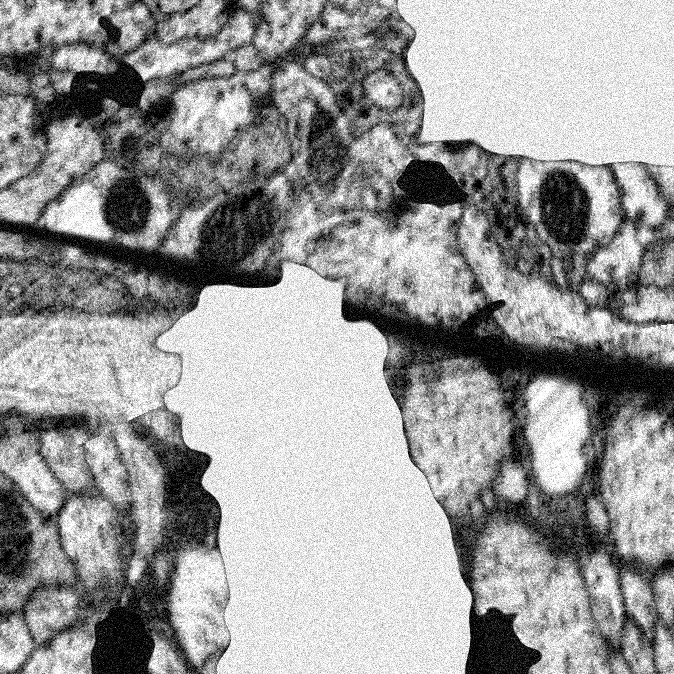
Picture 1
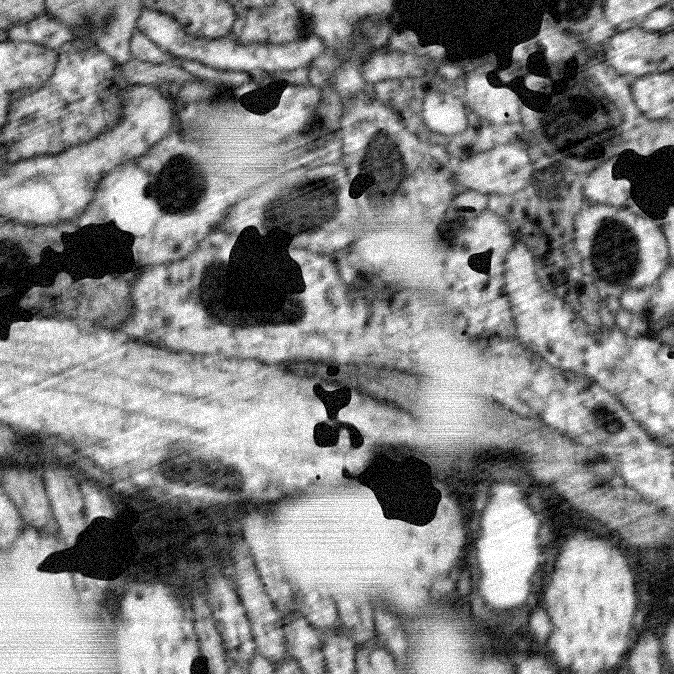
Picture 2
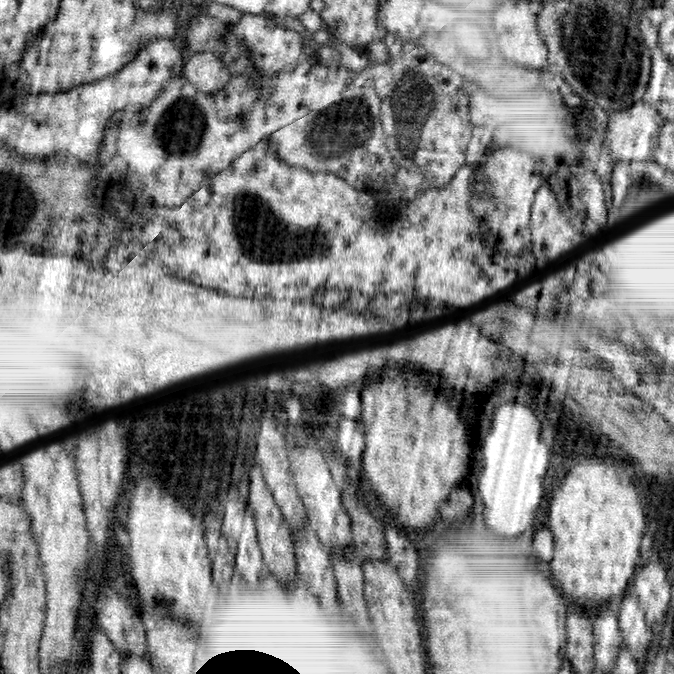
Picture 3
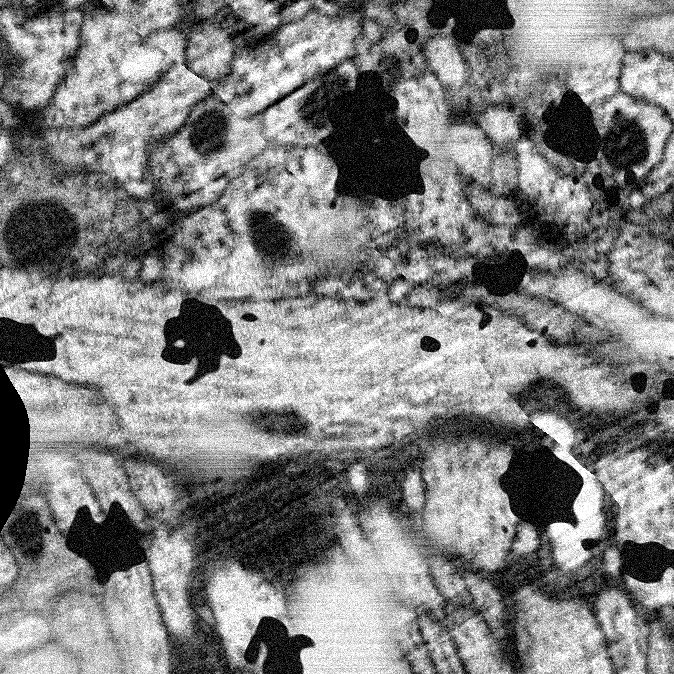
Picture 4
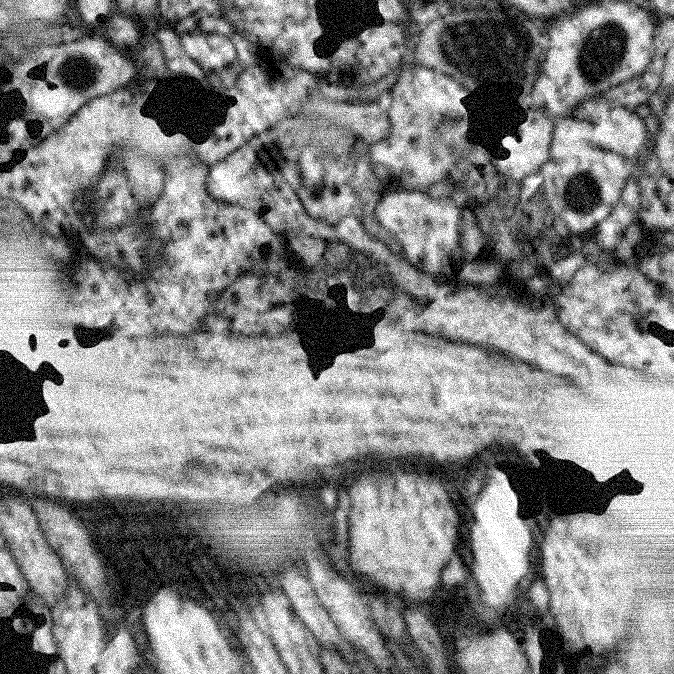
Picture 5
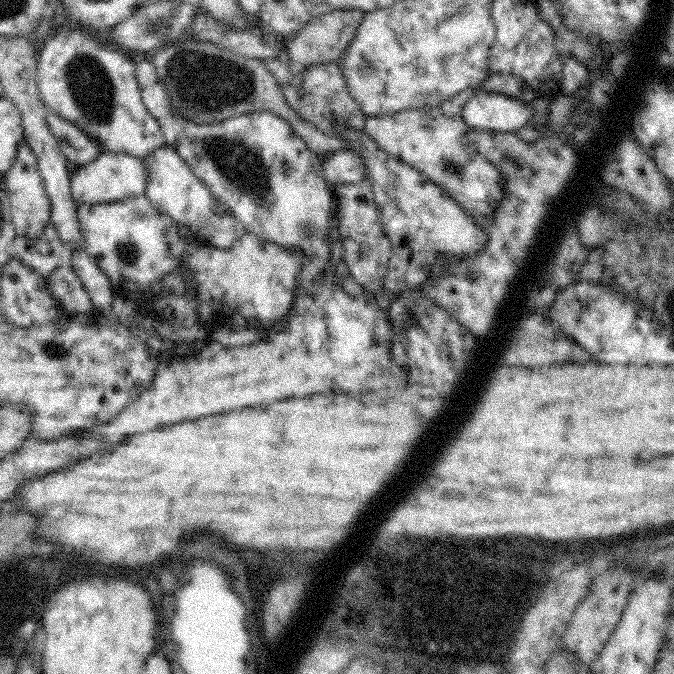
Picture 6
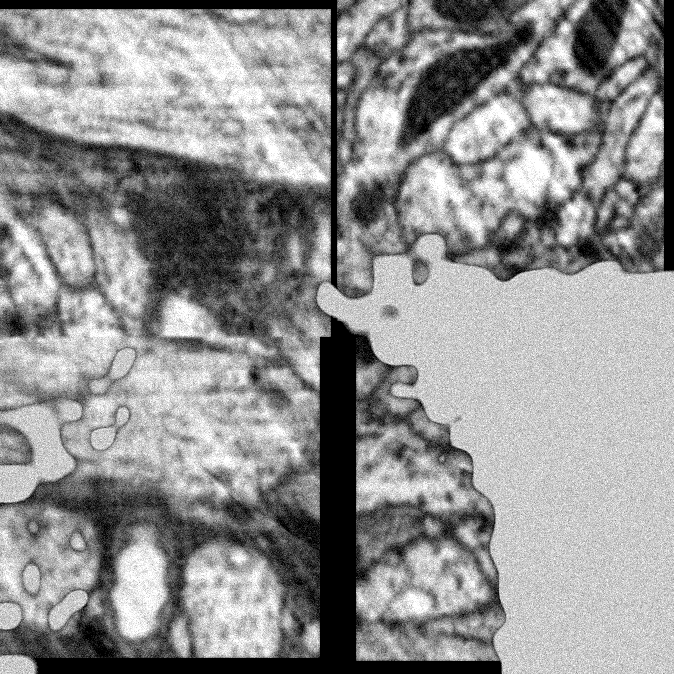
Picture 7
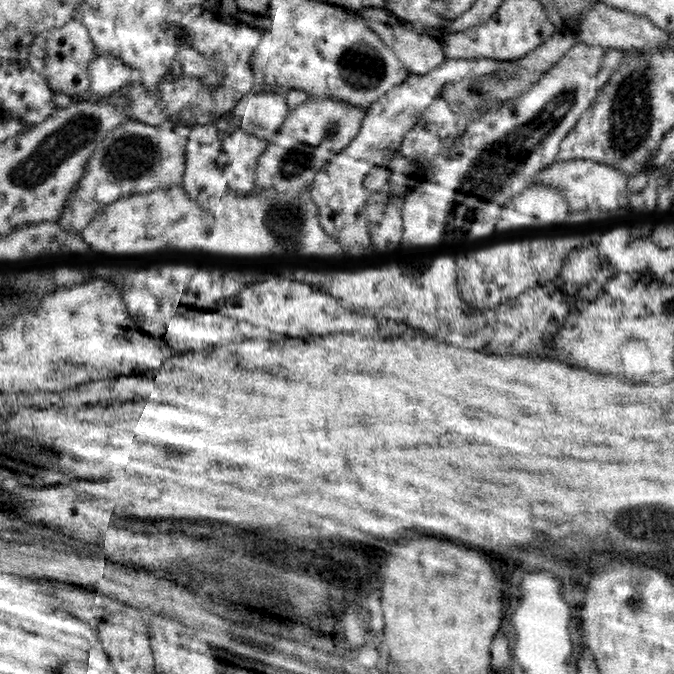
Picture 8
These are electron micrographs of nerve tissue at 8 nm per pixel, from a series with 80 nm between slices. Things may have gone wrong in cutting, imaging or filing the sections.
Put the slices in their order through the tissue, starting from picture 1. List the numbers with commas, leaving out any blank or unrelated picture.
1, 2, 3, 4, 5, 6, 7, 8

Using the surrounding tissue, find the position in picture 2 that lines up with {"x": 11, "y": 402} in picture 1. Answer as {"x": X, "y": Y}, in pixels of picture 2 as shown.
{"x": 14, "y": 412}

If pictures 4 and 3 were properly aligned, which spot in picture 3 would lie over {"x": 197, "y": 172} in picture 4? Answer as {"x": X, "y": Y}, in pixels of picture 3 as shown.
{"x": 165, "y": 167}

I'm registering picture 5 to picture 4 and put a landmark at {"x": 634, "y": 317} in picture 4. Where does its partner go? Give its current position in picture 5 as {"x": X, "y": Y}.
{"x": 588, "y": 362}

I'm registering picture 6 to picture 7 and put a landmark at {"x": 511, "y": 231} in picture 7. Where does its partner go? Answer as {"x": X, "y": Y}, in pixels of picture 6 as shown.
{"x": 163, "y": 309}

